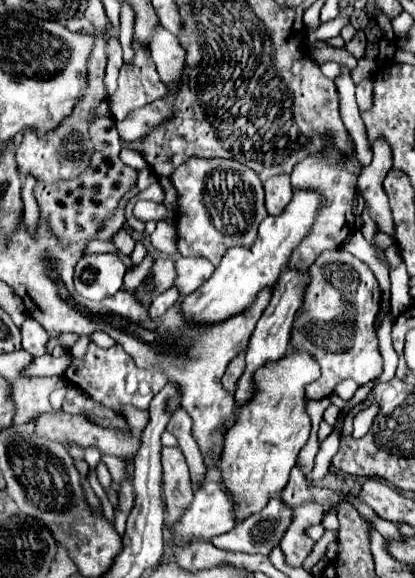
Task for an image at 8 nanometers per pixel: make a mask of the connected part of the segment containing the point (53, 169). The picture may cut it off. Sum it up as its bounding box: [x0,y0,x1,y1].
[16,33,108,183]

